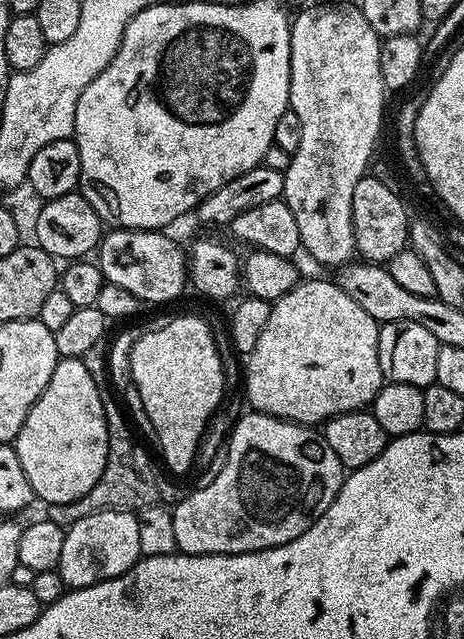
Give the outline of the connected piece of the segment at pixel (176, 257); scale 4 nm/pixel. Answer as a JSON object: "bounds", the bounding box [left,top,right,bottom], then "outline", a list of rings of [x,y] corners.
{"bounds":[97,228,188,305],"outline":[[[111,228],[104,231],[97,249],[97,263],[104,281],[129,290],[144,305],[167,304],[183,292],[188,283],[188,253],[163,230],[142,232],[136,228]]]}

